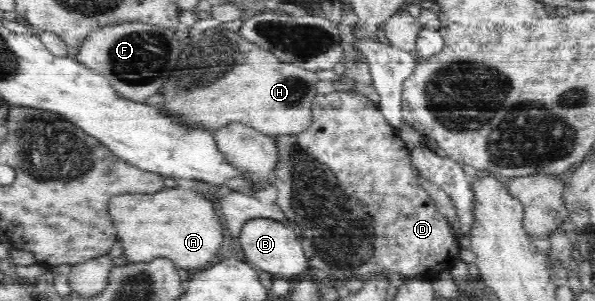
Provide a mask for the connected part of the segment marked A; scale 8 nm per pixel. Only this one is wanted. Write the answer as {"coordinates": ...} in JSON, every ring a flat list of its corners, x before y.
{"coordinates":[[177,185,152,194,113,196,108,205,107,220,122,245,122,261,147,262,156,257,173,259,183,269,211,265,218,260,223,245,223,225,215,205,201,192,184,190]]}

